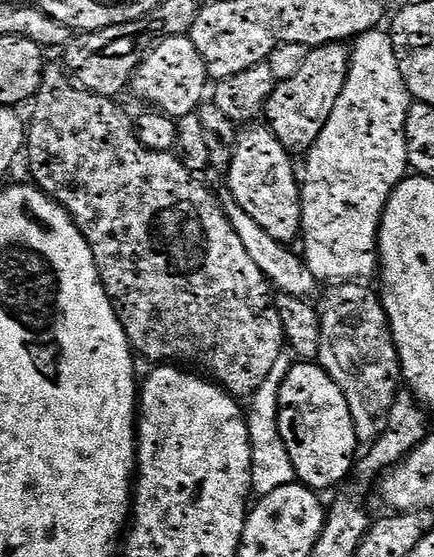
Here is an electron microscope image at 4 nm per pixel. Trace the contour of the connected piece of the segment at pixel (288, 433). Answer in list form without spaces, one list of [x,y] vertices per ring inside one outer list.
[[[294,363],[287,372],[279,391],[277,432],[293,465],[296,480],[308,489],[329,489],[354,472],[359,442],[351,411],[343,391],[339,391],[320,364]]]

